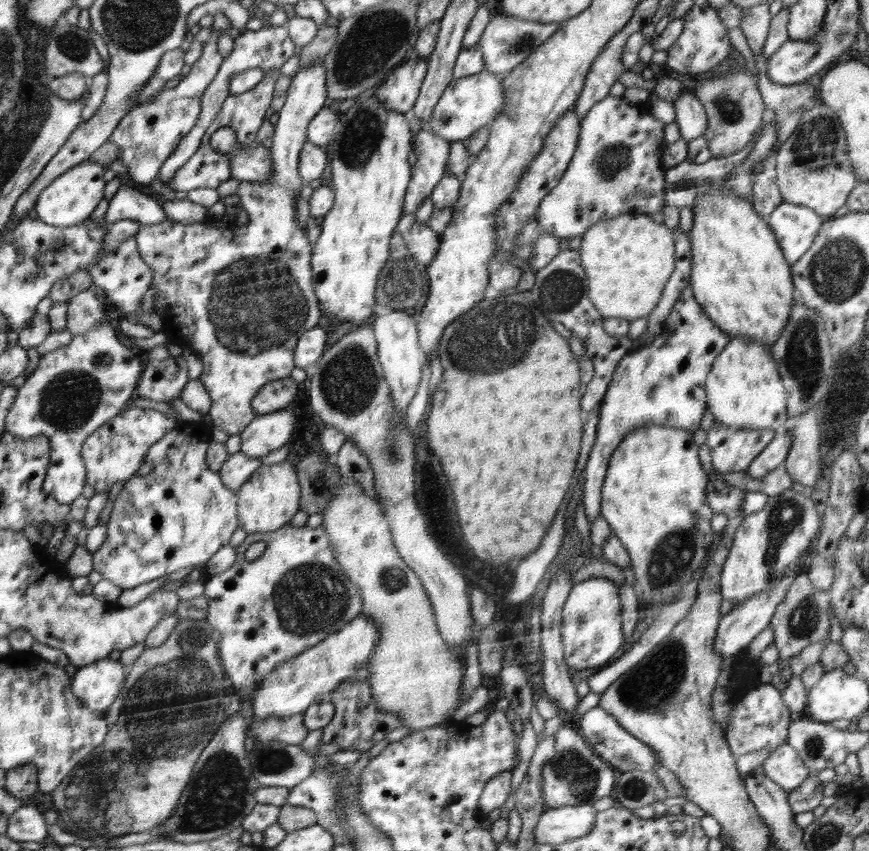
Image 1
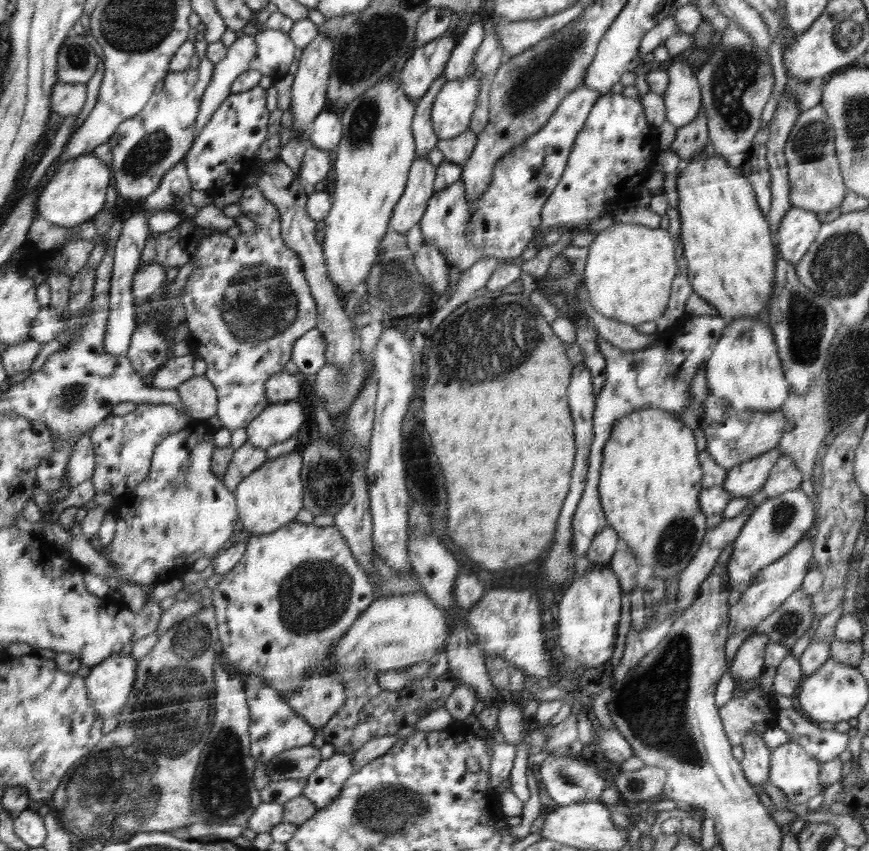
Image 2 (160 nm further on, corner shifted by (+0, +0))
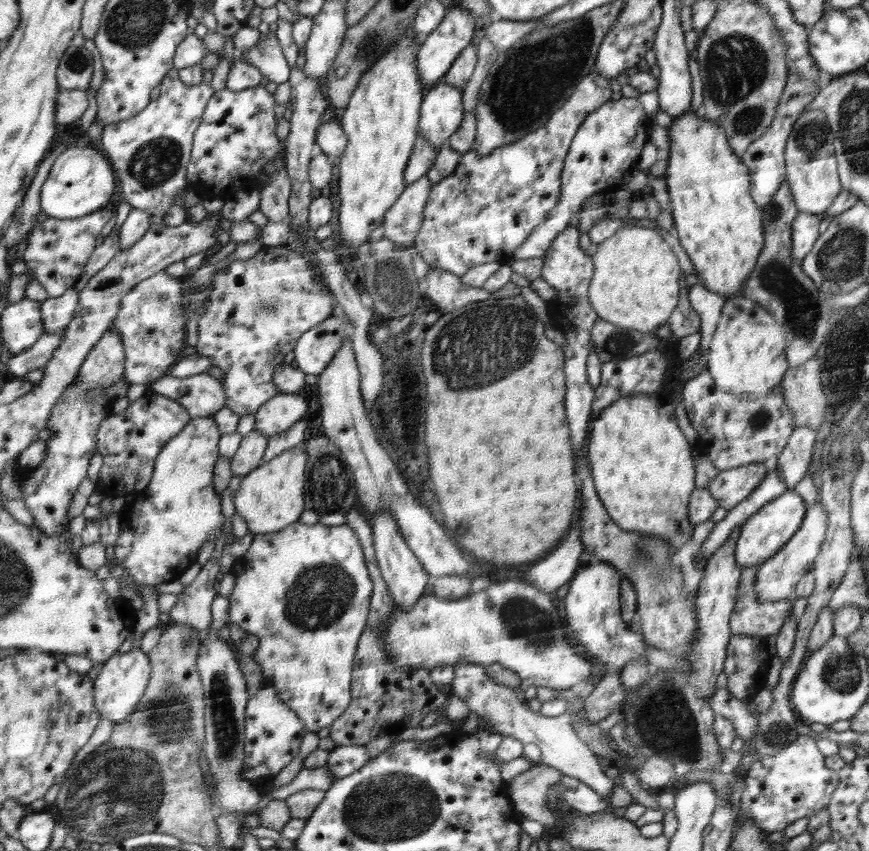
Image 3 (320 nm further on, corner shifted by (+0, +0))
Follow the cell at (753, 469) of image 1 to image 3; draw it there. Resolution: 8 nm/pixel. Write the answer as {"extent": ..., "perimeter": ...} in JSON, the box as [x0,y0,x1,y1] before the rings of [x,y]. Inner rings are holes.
{"extent":[706,458,777,511],"perimeter":[[[772,458],[766,462],[719,471],[706,487],[715,498],[716,504],[729,511],[758,487],[767,472],[776,464],[777,459]]]}

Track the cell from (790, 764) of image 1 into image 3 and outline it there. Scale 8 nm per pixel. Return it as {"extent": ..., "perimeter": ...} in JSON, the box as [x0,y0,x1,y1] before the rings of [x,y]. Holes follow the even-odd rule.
{"extent":[739,736,839,832],"perimeter":[[[798,736],[792,744],[781,748],[774,756],[752,763],[743,777],[745,788],[739,801],[747,814],[765,832],[784,831],[798,818],[810,818],[829,805],[839,783],[835,770],[828,768],[817,742],[810,736]]]}

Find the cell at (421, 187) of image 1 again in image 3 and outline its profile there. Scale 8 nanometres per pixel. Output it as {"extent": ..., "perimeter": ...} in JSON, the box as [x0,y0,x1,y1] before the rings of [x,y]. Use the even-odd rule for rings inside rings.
{"extent":[383,175,432,247],"perimeter":[[[426,175],[407,186],[385,216],[383,237],[399,246],[411,247],[423,224],[431,190],[432,182]]]}

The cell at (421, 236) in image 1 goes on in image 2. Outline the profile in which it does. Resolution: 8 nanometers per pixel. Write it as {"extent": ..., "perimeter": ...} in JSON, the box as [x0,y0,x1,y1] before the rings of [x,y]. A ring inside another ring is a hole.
{"extent":[413,244,450,294],"perimeter":[[[422,244],[413,254],[413,261],[418,272],[436,294],[449,290],[450,266],[446,264],[443,253],[433,245]]]}

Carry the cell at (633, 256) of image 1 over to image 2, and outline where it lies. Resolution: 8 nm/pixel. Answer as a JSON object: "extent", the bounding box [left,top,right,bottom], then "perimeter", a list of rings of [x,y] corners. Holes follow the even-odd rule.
{"extent":[583,223,676,327],"perimeter":[[[616,223],[598,232],[594,242],[587,249],[588,257],[583,272],[583,283],[590,296],[588,302],[592,308],[601,315],[631,324],[633,327],[662,316],[672,292],[672,280],[676,276],[674,244],[666,230],[660,230],[660,227],[658,230],[652,230],[633,223]]]}

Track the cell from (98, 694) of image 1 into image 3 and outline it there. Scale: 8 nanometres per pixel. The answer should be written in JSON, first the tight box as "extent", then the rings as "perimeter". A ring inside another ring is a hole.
{"extent":[95,649,153,723],"perimeter":[[[131,649],[126,654],[112,656],[103,668],[95,682],[96,708],[113,723],[122,723],[135,712],[139,700],[143,698],[147,684],[150,682],[153,670],[150,658],[139,649]]]}

